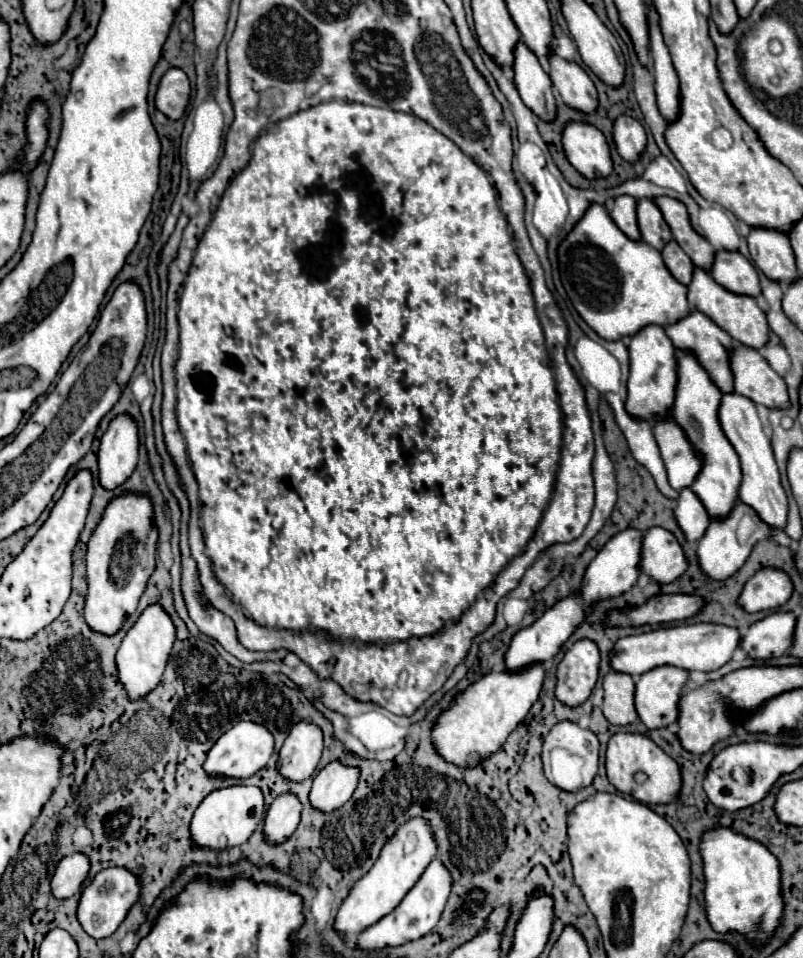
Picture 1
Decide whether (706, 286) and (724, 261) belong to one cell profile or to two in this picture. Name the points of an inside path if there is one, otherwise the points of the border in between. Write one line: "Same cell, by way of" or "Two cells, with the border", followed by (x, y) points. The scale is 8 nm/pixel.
Two cells, with the border (711, 274), (714, 281), (717, 281), (724, 289), (730, 290), (730, 293), (756, 298)

